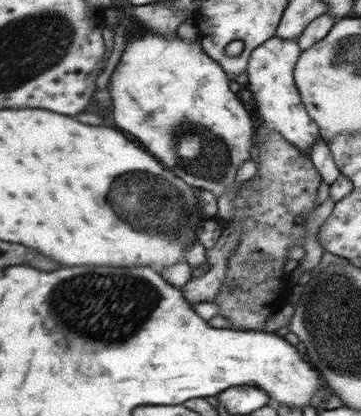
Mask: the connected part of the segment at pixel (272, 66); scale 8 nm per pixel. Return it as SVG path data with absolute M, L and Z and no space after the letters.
M276 35L271 39L264 41L259 47L256 47L250 55L246 74L251 93L256 104L255 116L259 124L266 127L267 130L275 131L283 137L288 143L299 149L303 155L310 155L313 145L322 139L319 126L311 120L305 106L303 105L300 93L294 82L294 67L297 63L301 49L296 40L281 39Z

